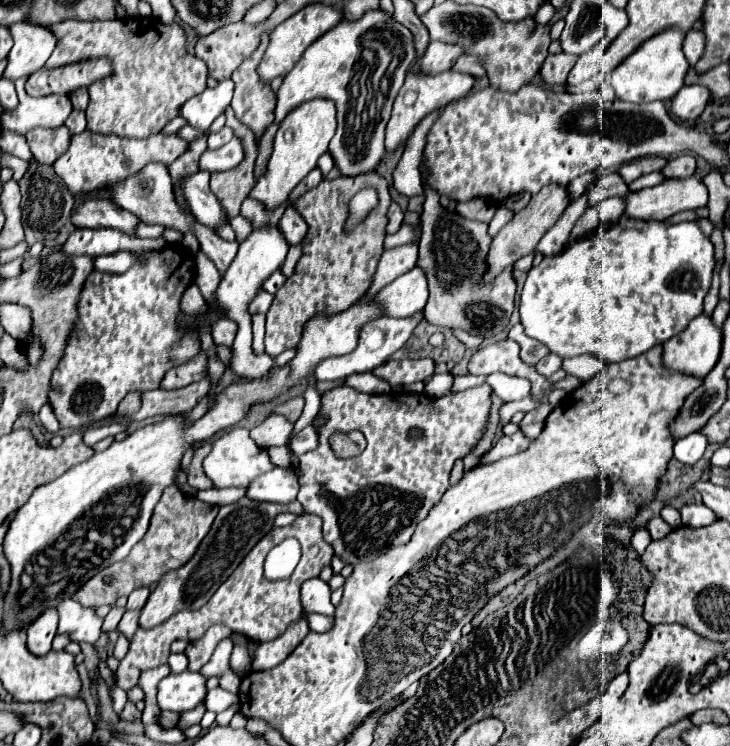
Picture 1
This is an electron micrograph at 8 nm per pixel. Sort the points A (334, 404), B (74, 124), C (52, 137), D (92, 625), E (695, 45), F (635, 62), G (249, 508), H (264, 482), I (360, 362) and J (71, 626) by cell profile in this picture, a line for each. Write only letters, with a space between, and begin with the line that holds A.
A
B
C
D J
E
F
G
H
I

